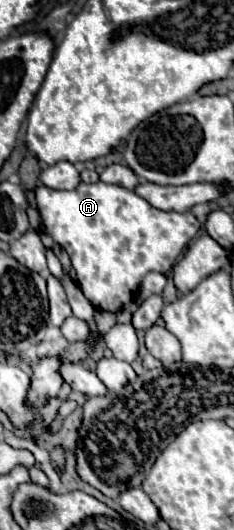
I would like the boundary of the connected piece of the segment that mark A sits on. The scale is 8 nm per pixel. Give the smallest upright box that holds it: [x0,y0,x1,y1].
[37,183,199,313]

